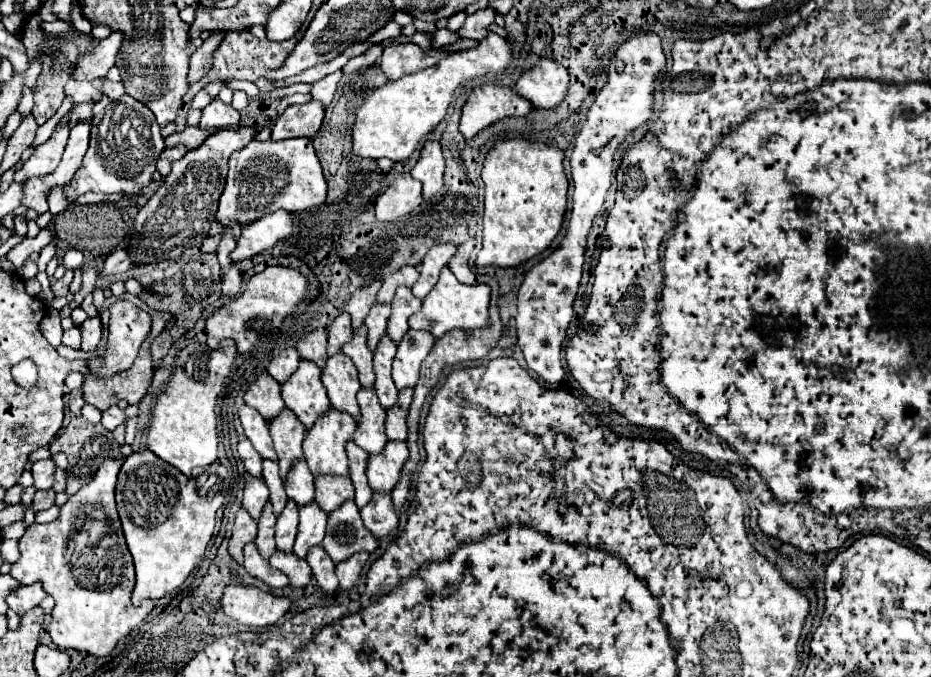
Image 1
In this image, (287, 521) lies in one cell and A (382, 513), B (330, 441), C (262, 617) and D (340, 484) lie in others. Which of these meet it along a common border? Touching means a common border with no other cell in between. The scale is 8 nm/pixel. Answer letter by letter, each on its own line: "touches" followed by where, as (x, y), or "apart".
A: apart
B: apart
C: apart
D: apart

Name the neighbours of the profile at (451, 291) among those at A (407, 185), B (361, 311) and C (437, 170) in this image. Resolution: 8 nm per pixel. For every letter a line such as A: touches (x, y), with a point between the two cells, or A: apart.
A: apart
B: apart
C: apart

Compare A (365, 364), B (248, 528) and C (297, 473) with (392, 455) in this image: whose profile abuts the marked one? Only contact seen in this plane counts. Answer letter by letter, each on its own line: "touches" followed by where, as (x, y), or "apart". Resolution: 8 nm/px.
A: apart
B: apart
C: apart

